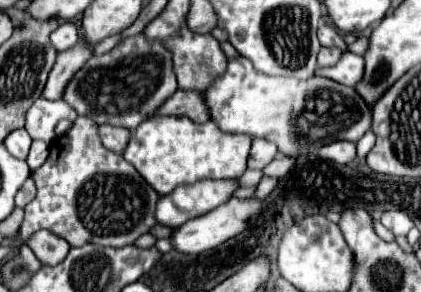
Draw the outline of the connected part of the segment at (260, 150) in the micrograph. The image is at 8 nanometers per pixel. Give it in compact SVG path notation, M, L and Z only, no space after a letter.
M253 139L247 167L249 169L263 169L275 159L275 155L277 155L277 151L275 151L273 143L267 143L265 139Z

